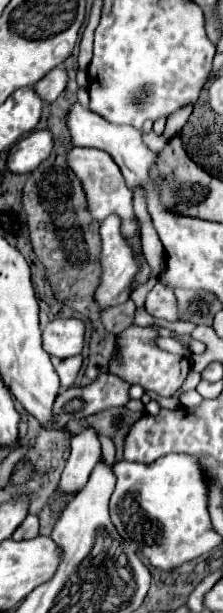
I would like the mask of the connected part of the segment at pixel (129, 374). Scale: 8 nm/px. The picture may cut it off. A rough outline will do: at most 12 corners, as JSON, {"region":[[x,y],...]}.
{"region":[[151,326],[115,338],[109,372],[159,396],[185,382],[185,358],[157,346]]}

